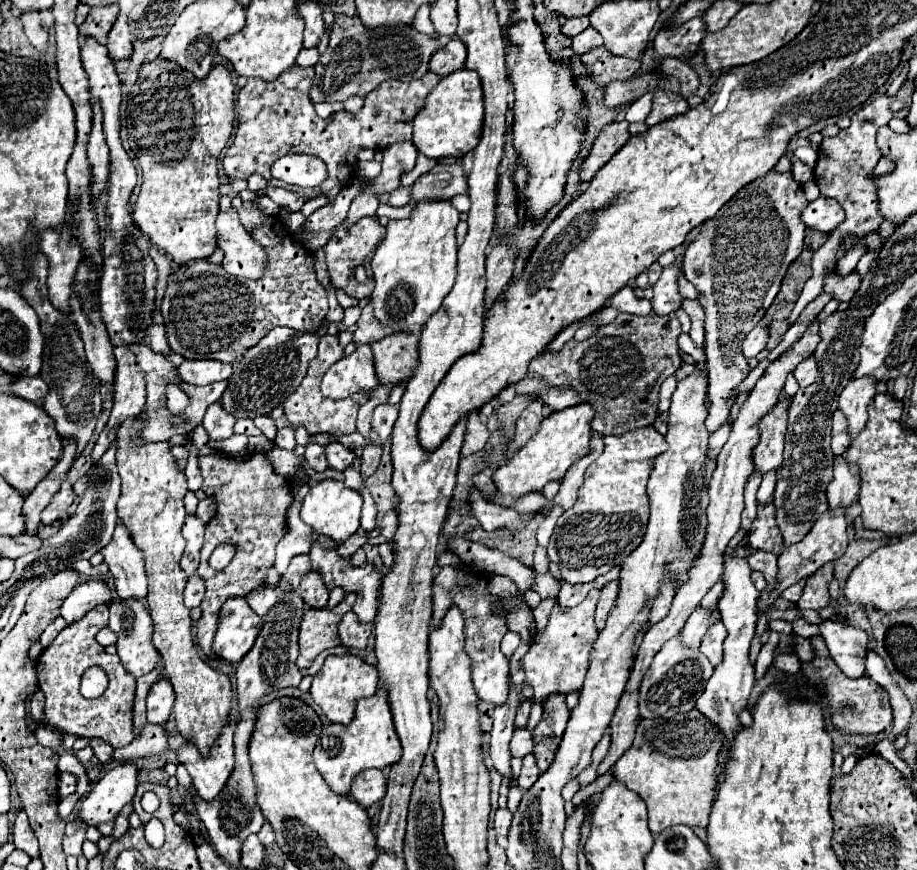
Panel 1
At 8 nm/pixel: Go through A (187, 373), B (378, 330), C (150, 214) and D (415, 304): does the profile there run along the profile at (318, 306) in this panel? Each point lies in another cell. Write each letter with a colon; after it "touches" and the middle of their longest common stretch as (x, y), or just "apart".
A: touches (208, 359)
B: apart
C: touches (192, 260)
D: apart

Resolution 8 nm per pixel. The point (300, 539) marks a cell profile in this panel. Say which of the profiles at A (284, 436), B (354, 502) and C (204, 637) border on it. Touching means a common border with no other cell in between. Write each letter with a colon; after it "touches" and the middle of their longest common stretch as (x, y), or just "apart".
A: apart
B: touches (309, 526)
C: touches (279, 540)

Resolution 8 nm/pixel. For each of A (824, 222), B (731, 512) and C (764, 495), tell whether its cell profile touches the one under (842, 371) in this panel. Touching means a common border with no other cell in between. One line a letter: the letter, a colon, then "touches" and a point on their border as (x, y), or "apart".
A: apart
B: touches (819, 338)
C: touches (774, 487)

